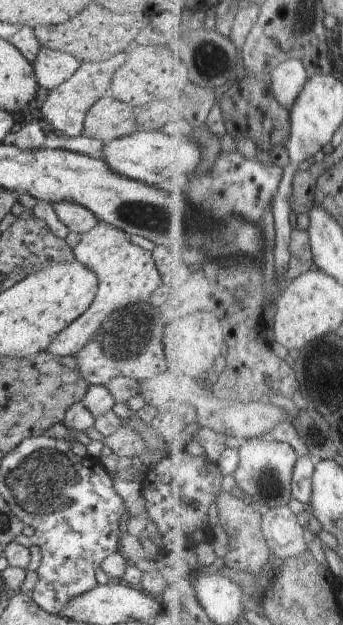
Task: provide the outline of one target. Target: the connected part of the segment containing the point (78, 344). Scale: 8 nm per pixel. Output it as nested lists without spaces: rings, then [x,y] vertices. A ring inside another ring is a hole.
[[[103,221],[98,222],[93,230],[82,234],[81,240],[73,248],[73,254],[79,263],[95,272],[98,289],[89,310],[55,336],[55,340],[46,348],[50,354],[59,357],[69,357],[81,352],[116,310],[132,304],[147,304],[162,281],[152,251],[132,244],[125,238],[124,232]]]

